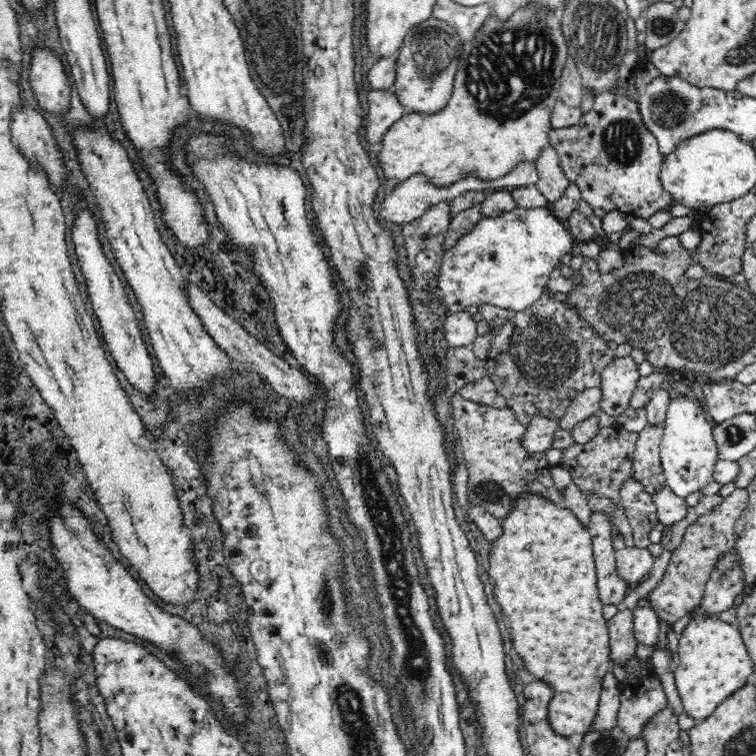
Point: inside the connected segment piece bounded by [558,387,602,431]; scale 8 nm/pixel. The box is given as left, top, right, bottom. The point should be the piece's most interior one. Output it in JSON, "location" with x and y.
{"location":[587,404]}

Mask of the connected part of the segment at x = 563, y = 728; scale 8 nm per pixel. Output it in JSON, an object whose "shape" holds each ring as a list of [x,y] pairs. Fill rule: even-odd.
{"shape":[[[524,493],[517,500],[517,505],[510,509],[502,522],[502,535],[491,541],[491,547],[488,548],[489,555],[485,557],[488,564],[488,576],[494,582],[494,598],[500,604],[504,616],[508,616],[510,622],[510,642],[516,650],[516,654],[524,660],[524,666],[528,672],[532,672],[537,680],[547,682],[553,689],[554,694],[548,705],[547,715],[549,716],[549,723],[556,735],[562,737],[570,737],[573,734],[586,734],[594,722],[598,710],[598,703],[600,702],[600,693],[602,690],[602,679],[605,677],[606,671],[612,668],[610,641],[608,638],[607,620],[602,615],[603,603],[598,597],[598,587],[595,568],[595,560],[592,550],[592,539],[588,528],[582,526],[578,521],[578,517],[564,505],[546,499],[546,497],[537,493]]]}

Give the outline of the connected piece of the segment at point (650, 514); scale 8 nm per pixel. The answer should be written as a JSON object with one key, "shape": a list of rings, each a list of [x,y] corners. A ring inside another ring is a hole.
{"shape":[[[634,476],[621,487],[622,507],[633,531],[634,547],[647,548],[650,544],[648,535],[659,523],[656,505],[652,495],[648,495],[644,486]]]}

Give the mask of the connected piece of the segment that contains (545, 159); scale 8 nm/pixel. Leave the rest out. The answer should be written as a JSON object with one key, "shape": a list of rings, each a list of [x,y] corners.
{"shape":[[[546,145],[534,163],[539,176],[535,187],[546,197],[548,204],[560,200],[570,182],[562,170],[556,149]]]}

